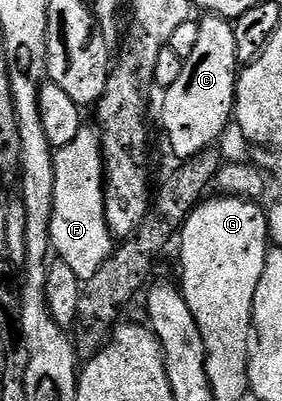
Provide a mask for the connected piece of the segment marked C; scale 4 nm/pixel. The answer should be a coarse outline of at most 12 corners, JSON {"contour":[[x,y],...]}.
{"contour":[[198,22],[196,49],[161,95],[178,160],[213,147],[234,113],[234,28]]}

